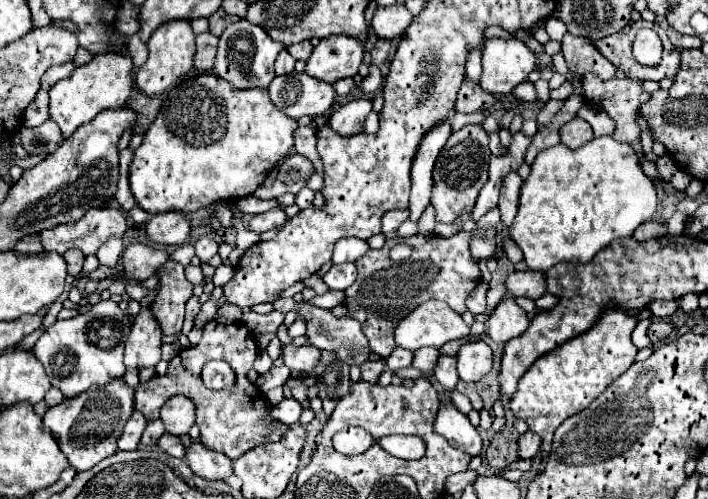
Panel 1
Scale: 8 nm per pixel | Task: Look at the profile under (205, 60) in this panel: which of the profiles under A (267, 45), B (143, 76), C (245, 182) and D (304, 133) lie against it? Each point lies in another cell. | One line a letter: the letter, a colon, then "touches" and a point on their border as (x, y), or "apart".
A: touches (215, 55)
B: touches (194, 53)
C: touches (203, 73)
D: apart

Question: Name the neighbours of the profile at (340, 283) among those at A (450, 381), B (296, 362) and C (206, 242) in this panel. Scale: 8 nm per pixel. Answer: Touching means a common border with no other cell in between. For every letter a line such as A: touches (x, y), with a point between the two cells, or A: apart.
A: apart
B: apart
C: apart

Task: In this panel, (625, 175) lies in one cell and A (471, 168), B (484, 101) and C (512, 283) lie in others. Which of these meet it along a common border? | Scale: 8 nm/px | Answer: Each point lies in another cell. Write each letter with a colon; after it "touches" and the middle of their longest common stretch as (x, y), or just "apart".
A: apart
B: apart
C: touches (536, 270)

